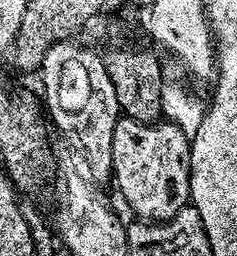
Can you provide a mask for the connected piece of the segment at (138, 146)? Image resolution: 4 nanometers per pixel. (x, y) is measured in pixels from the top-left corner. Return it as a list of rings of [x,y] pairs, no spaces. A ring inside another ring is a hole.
[[[124,116],[118,117],[113,141],[113,176],[125,202],[138,219],[146,222],[170,222],[175,212],[190,205],[189,143],[191,139],[175,123],[162,120],[139,124]]]

